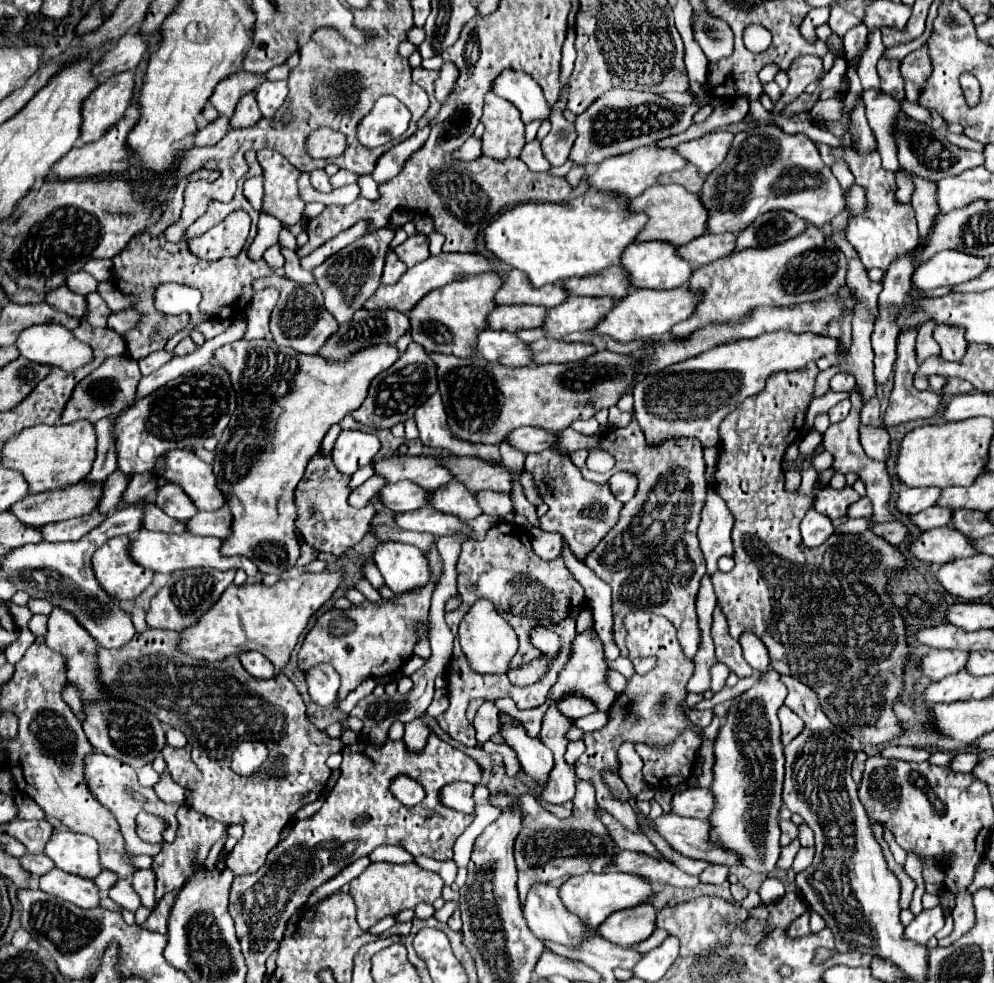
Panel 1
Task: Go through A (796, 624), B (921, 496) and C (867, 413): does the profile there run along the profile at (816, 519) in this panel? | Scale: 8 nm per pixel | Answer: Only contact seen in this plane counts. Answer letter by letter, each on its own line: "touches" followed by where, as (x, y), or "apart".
A: touches (801, 536)
B: apart
C: apart

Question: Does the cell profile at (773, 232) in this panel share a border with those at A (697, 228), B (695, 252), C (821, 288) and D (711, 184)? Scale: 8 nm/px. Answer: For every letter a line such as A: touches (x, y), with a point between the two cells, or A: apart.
A: apart
B: touches (735, 242)
C: touches (775, 243)
D: touches (771, 211)

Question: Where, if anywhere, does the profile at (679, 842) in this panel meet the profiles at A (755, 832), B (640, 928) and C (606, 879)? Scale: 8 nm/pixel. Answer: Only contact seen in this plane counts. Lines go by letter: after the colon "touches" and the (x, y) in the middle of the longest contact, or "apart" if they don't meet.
A: touches (721, 846)
B: apart
C: apart

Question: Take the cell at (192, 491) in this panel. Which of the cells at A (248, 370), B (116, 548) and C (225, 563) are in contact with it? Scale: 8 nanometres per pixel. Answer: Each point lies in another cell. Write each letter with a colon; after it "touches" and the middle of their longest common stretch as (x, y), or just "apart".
A: touches (217, 485)
B: apart
C: apart

